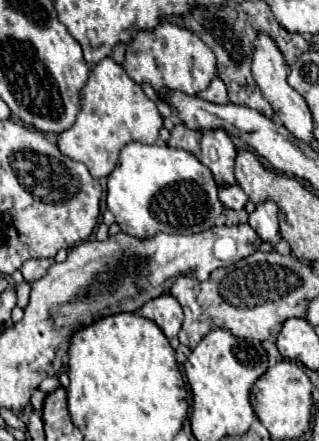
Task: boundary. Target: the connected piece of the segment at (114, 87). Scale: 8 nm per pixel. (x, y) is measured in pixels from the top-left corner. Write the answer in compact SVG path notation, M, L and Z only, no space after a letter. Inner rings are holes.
M104 58L92 68L88 82L80 90L80 110L76 122L56 136L56 144L68 158L82 162L94 178L106 178L112 172L122 146L130 140L154 144L160 136L160 128L162 116L156 104L134 80L128 78L122 66L118 66L112 58Z

